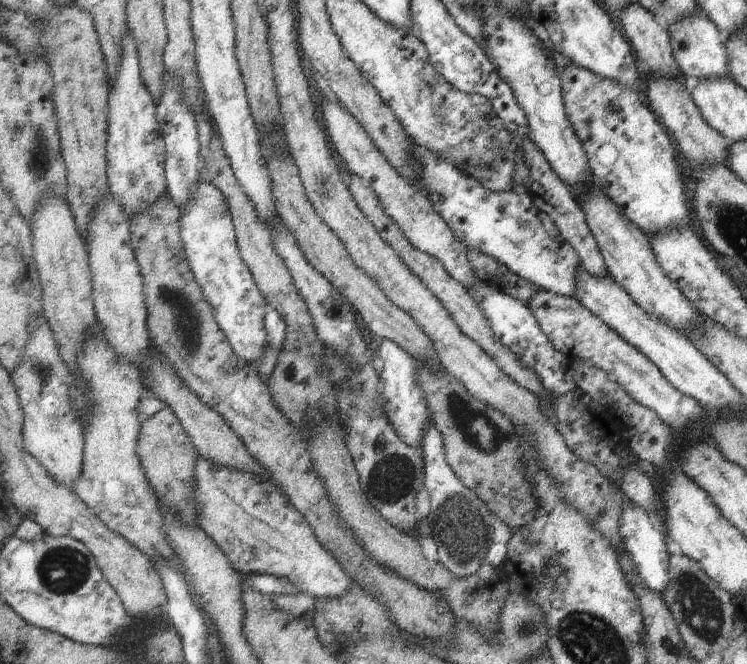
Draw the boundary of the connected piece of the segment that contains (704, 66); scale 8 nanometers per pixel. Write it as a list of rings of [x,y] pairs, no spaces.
[[[696,9],[691,15],[678,20],[673,25],[669,38],[674,61],[686,78],[698,80],[730,77],[728,58],[724,47],[724,33],[700,9]]]

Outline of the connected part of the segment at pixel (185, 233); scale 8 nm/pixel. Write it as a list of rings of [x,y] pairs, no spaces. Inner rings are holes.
[[[211,183],[198,184],[189,204],[181,209],[180,225],[180,239],[190,269],[213,309],[218,327],[223,330],[236,357],[255,363],[267,349],[264,325],[267,303],[240,257],[229,207],[222,192]]]

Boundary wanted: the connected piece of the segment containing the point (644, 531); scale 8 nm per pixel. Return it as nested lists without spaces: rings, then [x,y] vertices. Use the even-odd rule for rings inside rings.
[[[625,496],[624,501],[621,503],[619,536],[624,550],[628,552],[630,557],[633,558],[634,564],[636,564],[636,574],[642,580],[642,583],[649,590],[661,594],[666,589],[669,580],[668,566],[670,555],[664,542],[664,536],[653,528],[647,512]]]

